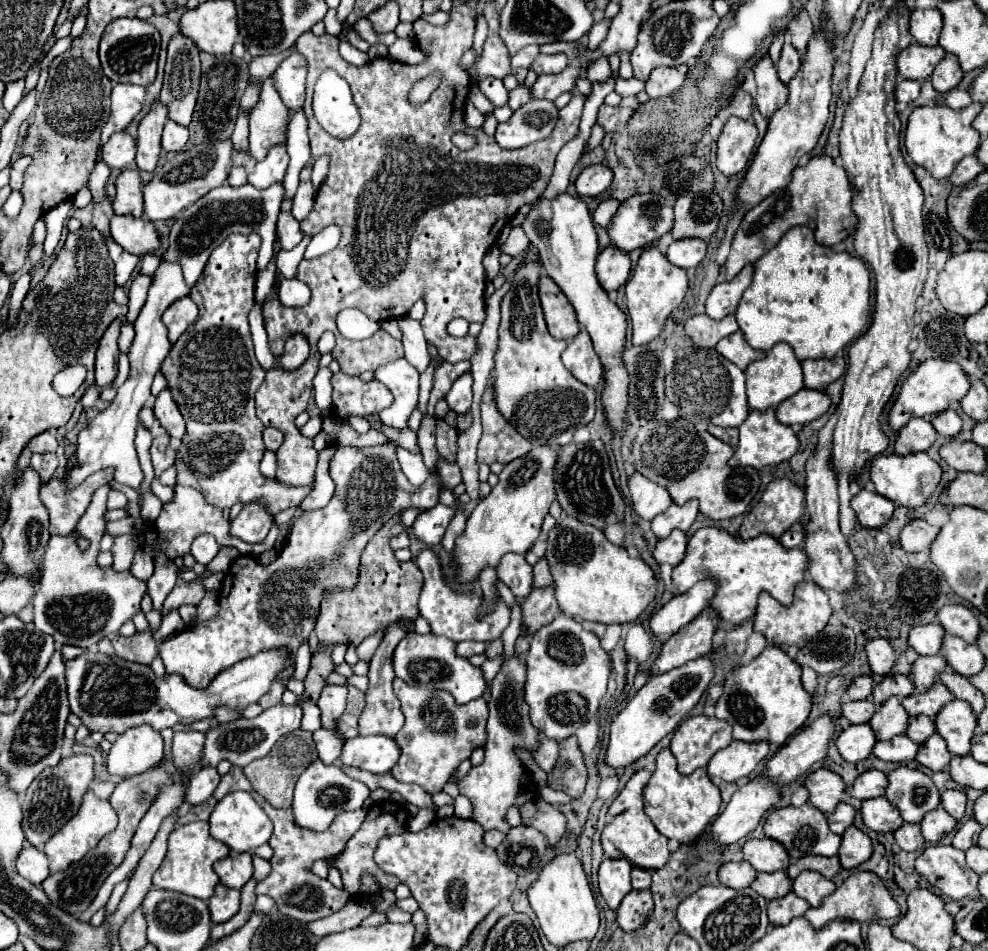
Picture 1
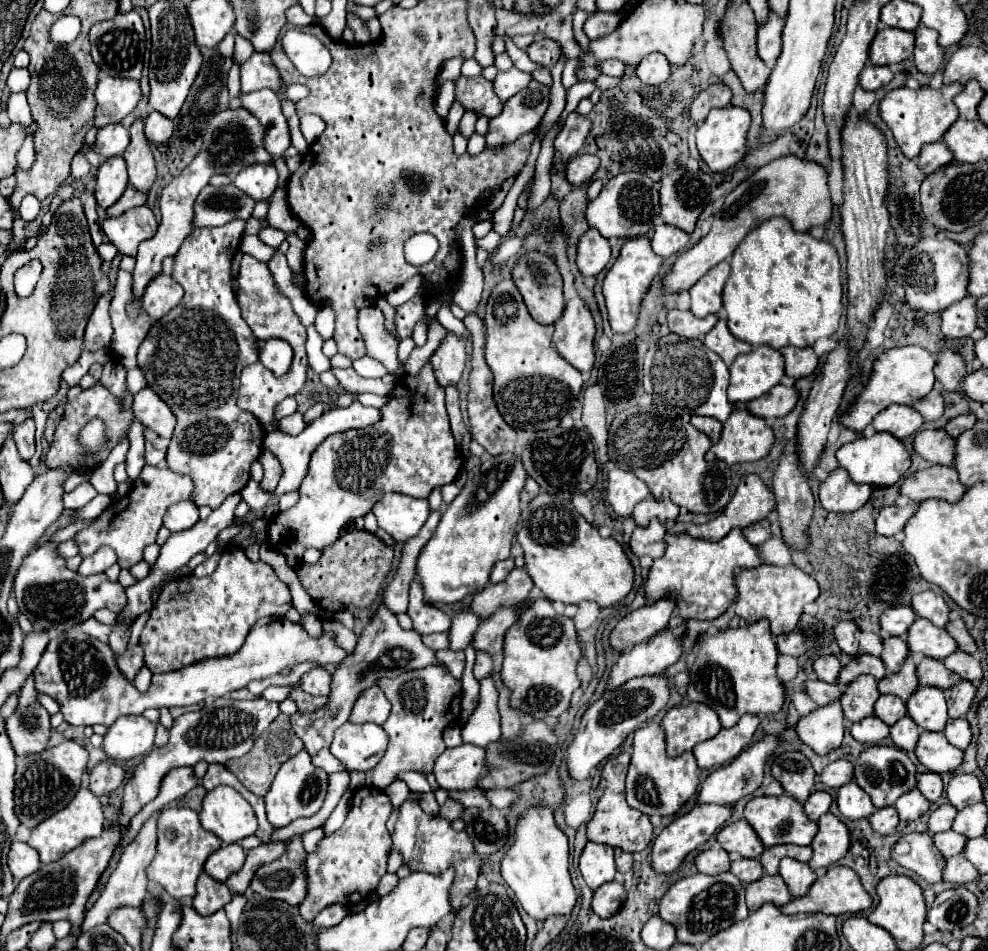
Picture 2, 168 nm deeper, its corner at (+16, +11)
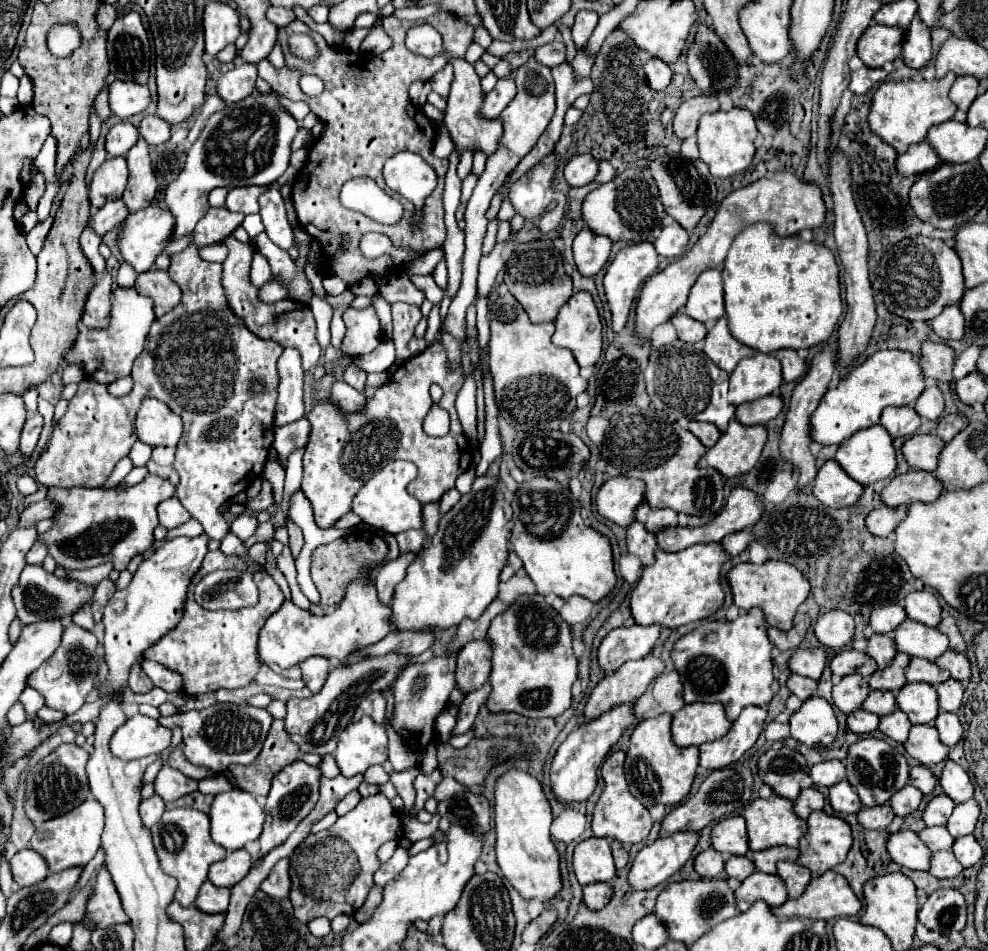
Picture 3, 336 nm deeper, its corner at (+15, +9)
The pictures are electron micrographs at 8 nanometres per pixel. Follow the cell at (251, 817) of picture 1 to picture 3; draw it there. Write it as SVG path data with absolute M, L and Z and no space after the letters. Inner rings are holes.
M235 789L215 795L209 817L213 841L231 853L261 835L265 809L253 795Z

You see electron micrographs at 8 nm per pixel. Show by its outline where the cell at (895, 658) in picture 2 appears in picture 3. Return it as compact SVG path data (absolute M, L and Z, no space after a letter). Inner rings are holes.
M873 635L873 637L867 639L865 653L871 659L875 659L875 663L879 667L885 667L893 659L897 649L895 649L895 643L893 643L893 639L889 635Z

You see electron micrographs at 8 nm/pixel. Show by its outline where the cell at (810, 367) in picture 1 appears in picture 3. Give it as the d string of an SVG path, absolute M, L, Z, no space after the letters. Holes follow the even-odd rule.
M781 349L775 353L775 357L781 361L781 367L783 367L783 381L789 383L789 381L795 381L799 379L801 375L805 375L807 371L807 365L801 357L797 357L797 353L793 349Z

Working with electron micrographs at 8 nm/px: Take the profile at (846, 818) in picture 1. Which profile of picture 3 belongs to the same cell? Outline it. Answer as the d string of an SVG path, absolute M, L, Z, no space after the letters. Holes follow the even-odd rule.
M807 787L807 789L801 789L799 797L793 801L793 811L795 815L799 815L801 819L807 819L809 813L813 811L821 811L823 809L823 795L821 791L817 791L815 787Z

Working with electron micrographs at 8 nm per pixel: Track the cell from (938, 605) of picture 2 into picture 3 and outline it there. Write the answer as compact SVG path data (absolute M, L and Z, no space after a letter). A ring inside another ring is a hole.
M915 591L905 597L905 613L909 619L919 621L929 627L937 627L941 621L941 607L933 593L929 591Z

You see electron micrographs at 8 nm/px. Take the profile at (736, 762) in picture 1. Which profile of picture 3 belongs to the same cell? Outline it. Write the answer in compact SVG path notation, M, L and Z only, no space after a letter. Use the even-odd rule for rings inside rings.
M745 707L745 711L741 711L739 719L731 725L725 737L711 743L703 743L699 747L701 749L699 765L715 771L737 763L741 755L755 745L765 719L767 719L765 707Z

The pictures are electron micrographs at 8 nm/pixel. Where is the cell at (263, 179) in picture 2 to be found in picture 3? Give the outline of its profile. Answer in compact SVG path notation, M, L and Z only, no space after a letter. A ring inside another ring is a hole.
M275 185L269 187L269 191L261 195L259 203L261 203L259 215L263 217L265 233L277 247L281 247L283 251L289 251L295 245L295 241L293 241L293 229L285 215L285 205L279 189Z

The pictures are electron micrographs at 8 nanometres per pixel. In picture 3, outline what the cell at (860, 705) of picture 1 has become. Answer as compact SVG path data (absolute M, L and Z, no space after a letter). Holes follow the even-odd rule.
M789 675L789 679L787 679L787 689L789 689L793 695L797 695L801 701L805 701L805 699L809 699L809 697L815 693L817 681L813 681L813 679L809 679L809 677L801 677L801 675Z

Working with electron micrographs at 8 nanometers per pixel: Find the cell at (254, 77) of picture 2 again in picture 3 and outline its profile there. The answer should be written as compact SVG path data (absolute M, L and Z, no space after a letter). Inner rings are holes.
M251 63L235 65L231 71L223 73L217 81L217 95L225 103L237 103L255 91L257 67Z

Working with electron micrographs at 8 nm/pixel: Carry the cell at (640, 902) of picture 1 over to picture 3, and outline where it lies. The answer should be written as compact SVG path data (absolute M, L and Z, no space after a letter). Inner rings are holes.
M589 883L583 887L583 903L591 911L599 911L601 907L605 907L611 895L613 895L613 889L609 883Z

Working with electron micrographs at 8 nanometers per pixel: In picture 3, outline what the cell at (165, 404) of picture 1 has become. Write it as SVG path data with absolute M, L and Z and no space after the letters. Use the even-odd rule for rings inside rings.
M145 399L135 421L139 441L151 447L175 447L181 433L183 421L165 403L157 399Z

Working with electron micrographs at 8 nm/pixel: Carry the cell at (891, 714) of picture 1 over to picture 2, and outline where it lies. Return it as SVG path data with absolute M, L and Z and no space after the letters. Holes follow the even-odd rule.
M858 677L856 681L852 681L852 685L846 687L840 703L844 709L844 717L852 723L862 721L864 717L874 715L874 703L876 697L880 697L878 689L876 689L876 679L874 677Z

